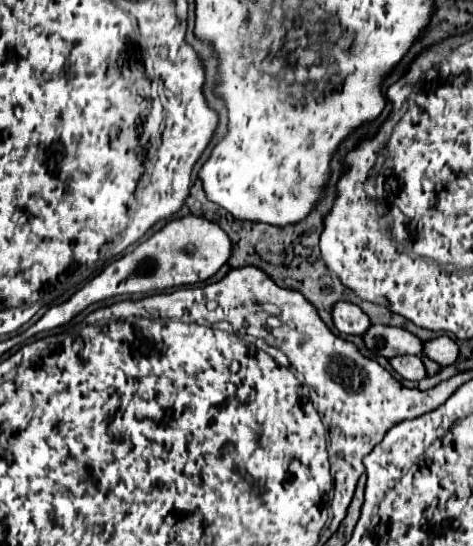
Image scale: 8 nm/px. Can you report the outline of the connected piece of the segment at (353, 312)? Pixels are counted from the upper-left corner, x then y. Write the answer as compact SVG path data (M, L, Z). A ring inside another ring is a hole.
M345 301L333 307L333 321L335 327L347 335L363 335L371 327L369 317L357 305Z

